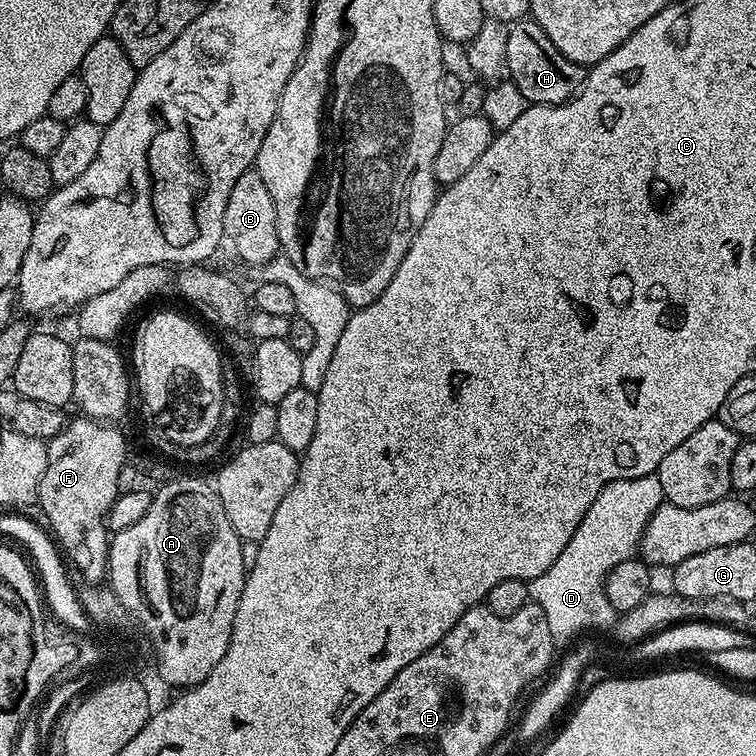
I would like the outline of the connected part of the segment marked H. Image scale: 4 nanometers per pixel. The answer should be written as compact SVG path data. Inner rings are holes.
M531 18L515 21L509 27L506 62L511 83L522 90L529 104L563 104L580 91L586 75L585 69L562 55L558 46L546 38L542 26L538 26Z

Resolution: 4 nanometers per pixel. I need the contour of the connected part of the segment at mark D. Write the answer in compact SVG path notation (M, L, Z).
M659 475L622 478L610 482L600 491L598 498L594 498L590 510L586 510L582 522L578 522L578 530L574 530L574 538L566 542L566 550L558 554L554 566L550 566L550 570L546 570L538 578L527 581L531 603L542 606L542 614L546 614L550 634L557 645L564 644L567 640L590 631L591 628L611 629L615 625L618 614L614 606L610 606L610 598L606 598L604 580L610 574L610 570L618 566L618 562L626 562L637 555L644 528L650 522L654 510L658 510L658 506L662 503L665 503L665 499Z

